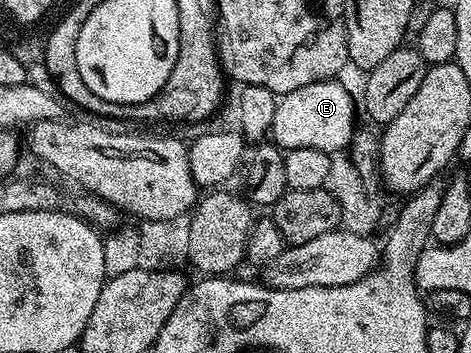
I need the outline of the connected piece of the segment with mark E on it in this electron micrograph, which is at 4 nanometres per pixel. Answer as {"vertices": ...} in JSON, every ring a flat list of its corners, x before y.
{"vertices":[[340,80,306,84,294,92,283,95,276,103,274,124,270,138,281,150,294,148,318,148,329,154,335,150,347,150,352,145,356,125,358,106,352,103,352,94,340,83]]}

